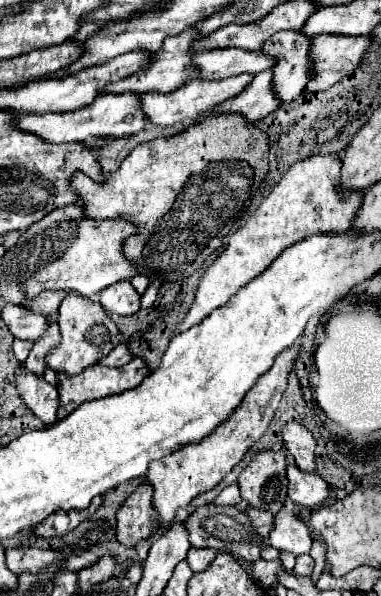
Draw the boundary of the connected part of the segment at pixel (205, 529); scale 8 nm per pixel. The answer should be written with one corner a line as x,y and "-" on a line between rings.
205,504
199,506
187,520
185,526
189,530
189,542
193,548
215,548
215,550
225,550
233,554
235,558
245,558
247,562
257,562
261,560
261,550
269,546
267,538
261,538
257,530
253,530
251,520
247,520
245,512
237,510
235,506
215,506
215,504

